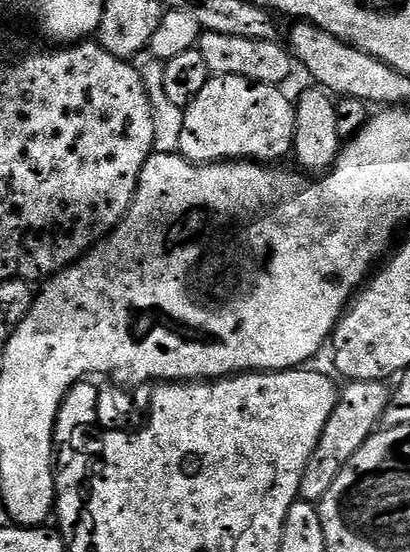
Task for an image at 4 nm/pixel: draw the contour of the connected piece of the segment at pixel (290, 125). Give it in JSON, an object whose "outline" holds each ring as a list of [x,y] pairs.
{"outline":[[[212,75],[197,99],[189,103],[184,113],[184,126],[178,154],[197,165],[214,165],[224,161],[254,161],[279,163],[292,152],[295,143],[295,106],[292,98],[283,94],[278,85],[266,85],[237,75]]]}

